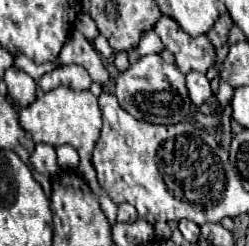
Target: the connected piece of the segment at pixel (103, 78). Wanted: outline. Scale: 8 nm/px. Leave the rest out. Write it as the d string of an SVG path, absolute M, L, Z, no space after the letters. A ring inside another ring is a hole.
M73 31L69 35L69 39L65 41L57 61L61 65L73 65L73 63L75 65L83 65L89 71L91 79L95 83L99 83L101 87L107 87L107 83L109 83L109 71L101 63L99 53L95 51L93 43L87 41L79 31Z

